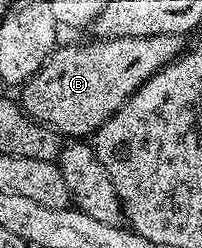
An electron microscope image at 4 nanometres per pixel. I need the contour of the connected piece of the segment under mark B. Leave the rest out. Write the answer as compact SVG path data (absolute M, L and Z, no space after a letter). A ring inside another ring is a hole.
M163 33L149 37L105 37L103 39L88 39L85 45L61 44L53 53L52 58L42 66L35 75L22 86L22 94L18 101L25 112L36 122L47 125L68 139L88 139L101 129L117 111L125 105L162 67L170 64L175 57L180 56L186 48L186 37L182 33Z

